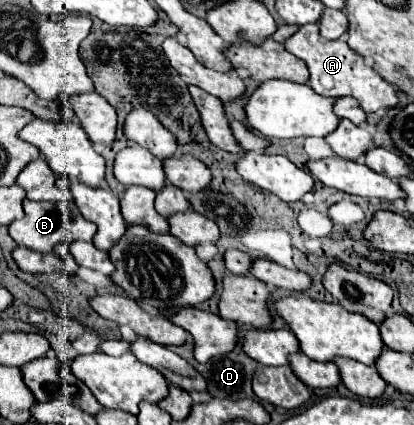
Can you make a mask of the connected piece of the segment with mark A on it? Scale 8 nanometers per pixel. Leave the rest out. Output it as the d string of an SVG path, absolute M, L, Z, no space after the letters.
M318 24L300 26L298 32L284 42L284 46L288 52L306 62L310 70L310 88L320 96L352 96L360 102L364 112L376 112L380 108L398 106L398 94L394 86L388 84L372 66L368 66L366 60L358 52L354 52L344 40L324 40L320 36Z

